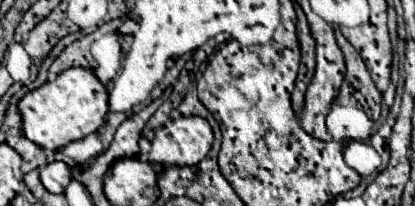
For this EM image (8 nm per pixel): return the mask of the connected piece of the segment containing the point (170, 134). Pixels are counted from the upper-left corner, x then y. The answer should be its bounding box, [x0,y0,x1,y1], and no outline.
[149,116,213,166]

